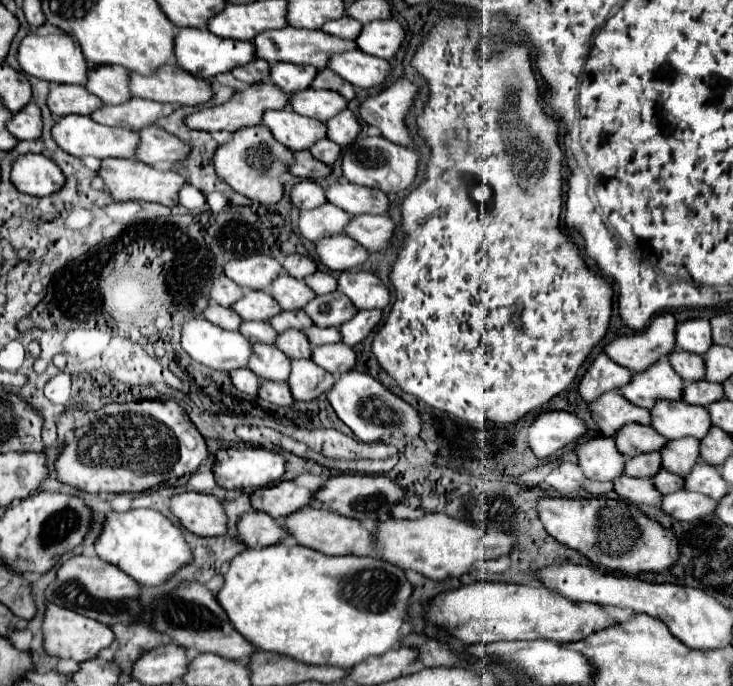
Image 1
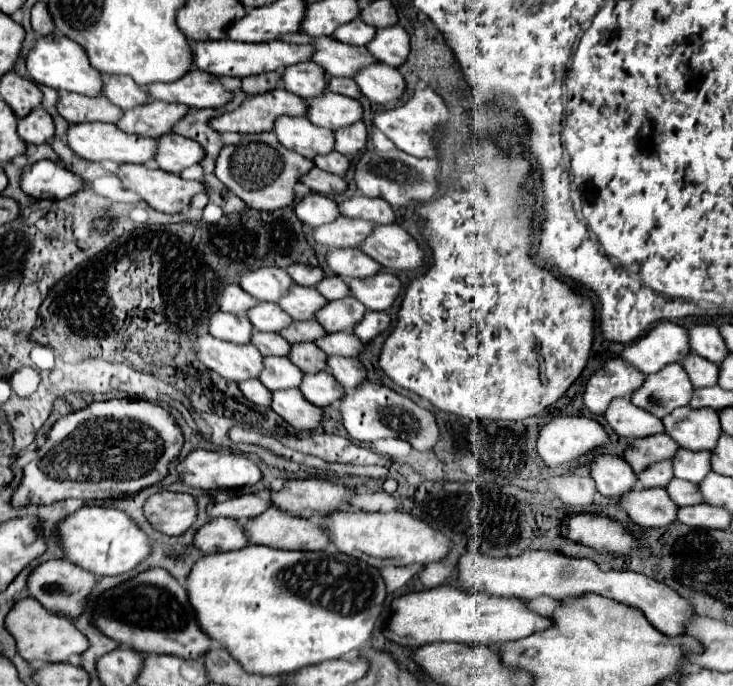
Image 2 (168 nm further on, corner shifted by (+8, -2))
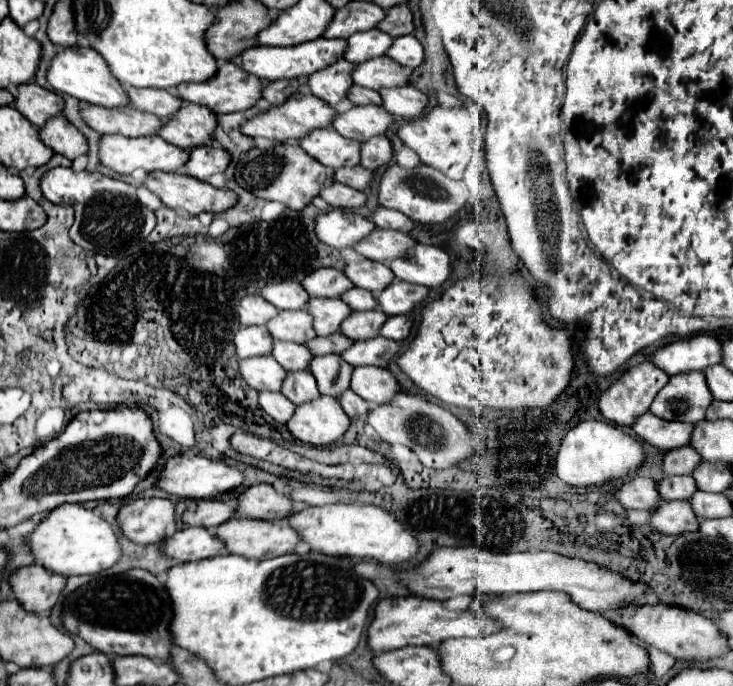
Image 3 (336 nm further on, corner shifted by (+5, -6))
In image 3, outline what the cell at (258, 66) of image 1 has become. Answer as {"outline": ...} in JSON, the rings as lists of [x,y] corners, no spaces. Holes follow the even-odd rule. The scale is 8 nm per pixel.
{"outline":[[[284,78],[284,80],[274,80],[274,82],[268,82],[264,88],[262,88],[262,98],[266,98],[270,104],[280,104],[284,102],[290,94],[294,94],[298,90],[298,80],[294,78]]]}

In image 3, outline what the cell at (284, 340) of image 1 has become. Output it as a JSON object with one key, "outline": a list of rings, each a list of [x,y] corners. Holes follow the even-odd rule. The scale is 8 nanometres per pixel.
{"outline":[[[326,354],[326,356],[314,356],[310,360],[310,372],[318,382],[320,394],[336,396],[340,394],[340,382],[336,386],[338,372],[342,370],[342,358],[338,354]]]}

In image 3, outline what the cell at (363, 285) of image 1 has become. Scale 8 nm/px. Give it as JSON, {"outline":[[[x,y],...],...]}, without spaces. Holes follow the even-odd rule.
{"outline":[[[394,280],[390,286],[386,286],[378,296],[378,308],[386,316],[396,316],[396,314],[406,314],[410,312],[416,304],[420,304],[428,296],[428,288],[420,284],[408,284],[402,280]]]}

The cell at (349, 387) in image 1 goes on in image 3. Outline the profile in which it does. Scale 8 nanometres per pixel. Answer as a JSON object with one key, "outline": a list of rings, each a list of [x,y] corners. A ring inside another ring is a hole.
{"outline":[[[396,394],[388,404],[372,406],[364,416],[366,426],[370,426],[382,442],[404,444],[414,450],[420,462],[428,462],[432,468],[450,468],[466,460],[476,450],[476,434],[472,434],[454,414],[446,408],[432,404],[420,396]]]}

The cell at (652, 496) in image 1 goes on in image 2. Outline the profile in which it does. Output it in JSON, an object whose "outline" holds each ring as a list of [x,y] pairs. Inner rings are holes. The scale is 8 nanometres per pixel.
{"outline":[[[663,488],[631,490],[621,498],[631,520],[643,528],[663,528],[677,520],[679,506]]]}

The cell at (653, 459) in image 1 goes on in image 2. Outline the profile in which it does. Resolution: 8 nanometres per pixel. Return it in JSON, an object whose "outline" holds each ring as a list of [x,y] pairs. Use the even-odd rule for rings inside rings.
{"outline":[[[657,462],[649,466],[649,470],[643,470],[637,478],[641,488],[665,488],[675,476],[671,462]]]}

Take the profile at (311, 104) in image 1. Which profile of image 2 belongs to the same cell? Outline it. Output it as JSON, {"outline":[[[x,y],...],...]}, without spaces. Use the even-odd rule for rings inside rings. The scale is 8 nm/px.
{"outline":[[[325,92],[323,96],[311,100],[307,118],[315,126],[323,126],[337,132],[345,126],[351,126],[353,122],[359,122],[363,118],[363,106],[359,100],[335,92]]]}

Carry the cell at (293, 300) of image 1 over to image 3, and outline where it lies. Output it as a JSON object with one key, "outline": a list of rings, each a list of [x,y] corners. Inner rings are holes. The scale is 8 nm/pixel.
{"outline":[[[310,298],[306,312],[314,318],[314,330],[318,336],[338,332],[340,322],[352,312],[340,298]]]}

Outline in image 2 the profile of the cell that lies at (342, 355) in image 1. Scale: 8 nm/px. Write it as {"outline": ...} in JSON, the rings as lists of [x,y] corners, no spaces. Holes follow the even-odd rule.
{"outline":[[[329,356],[327,360],[331,374],[335,376],[335,380],[339,384],[343,384],[343,388],[355,390],[357,386],[361,386],[367,380],[367,372],[365,366],[361,364],[359,358],[345,358],[345,356]]]}

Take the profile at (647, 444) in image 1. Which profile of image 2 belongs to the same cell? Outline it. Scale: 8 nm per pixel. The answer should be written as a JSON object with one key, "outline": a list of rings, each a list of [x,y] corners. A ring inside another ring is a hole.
{"outline":[[[655,434],[649,438],[633,440],[631,446],[625,452],[625,460],[631,464],[631,468],[639,474],[647,466],[661,462],[661,460],[673,460],[679,446],[669,438],[667,434]]]}

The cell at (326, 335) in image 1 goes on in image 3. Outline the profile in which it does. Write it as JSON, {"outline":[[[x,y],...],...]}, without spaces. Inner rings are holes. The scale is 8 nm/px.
{"outline":[[[376,336],[368,340],[356,340],[350,348],[346,348],[340,356],[352,366],[386,366],[388,360],[398,352],[398,342]]]}

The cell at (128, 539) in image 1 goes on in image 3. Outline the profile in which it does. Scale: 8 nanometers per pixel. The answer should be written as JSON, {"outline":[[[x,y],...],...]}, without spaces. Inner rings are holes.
{"outline":[[[66,504],[52,510],[48,518],[42,520],[38,528],[28,536],[28,542],[36,562],[64,576],[100,574],[116,566],[122,558],[122,546],[116,530],[102,518],[102,514],[88,510],[82,504]]]}

